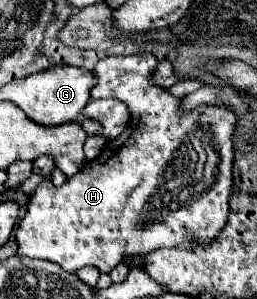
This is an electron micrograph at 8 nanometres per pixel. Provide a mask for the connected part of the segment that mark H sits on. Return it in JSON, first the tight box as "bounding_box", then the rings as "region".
{"bounding_box":[16,53,238,273],"region":[[[152,53],[114,55],[96,63],[92,99],[120,99],[126,103],[132,119],[120,137],[108,141],[98,159],[87,162],[84,169],[66,179],[62,187],[44,181],[34,191],[26,215],[16,229],[18,255],[60,263],[68,273],[76,273],[84,265],[96,265],[108,273],[126,253],[146,255],[160,247],[188,247],[186,241],[192,237],[200,243],[208,243],[220,233],[226,223],[228,197],[232,193],[232,135],[238,117],[232,109],[216,105],[202,105],[190,113],[180,113],[182,99],[154,85],[152,75],[156,65],[158,59]]]}

